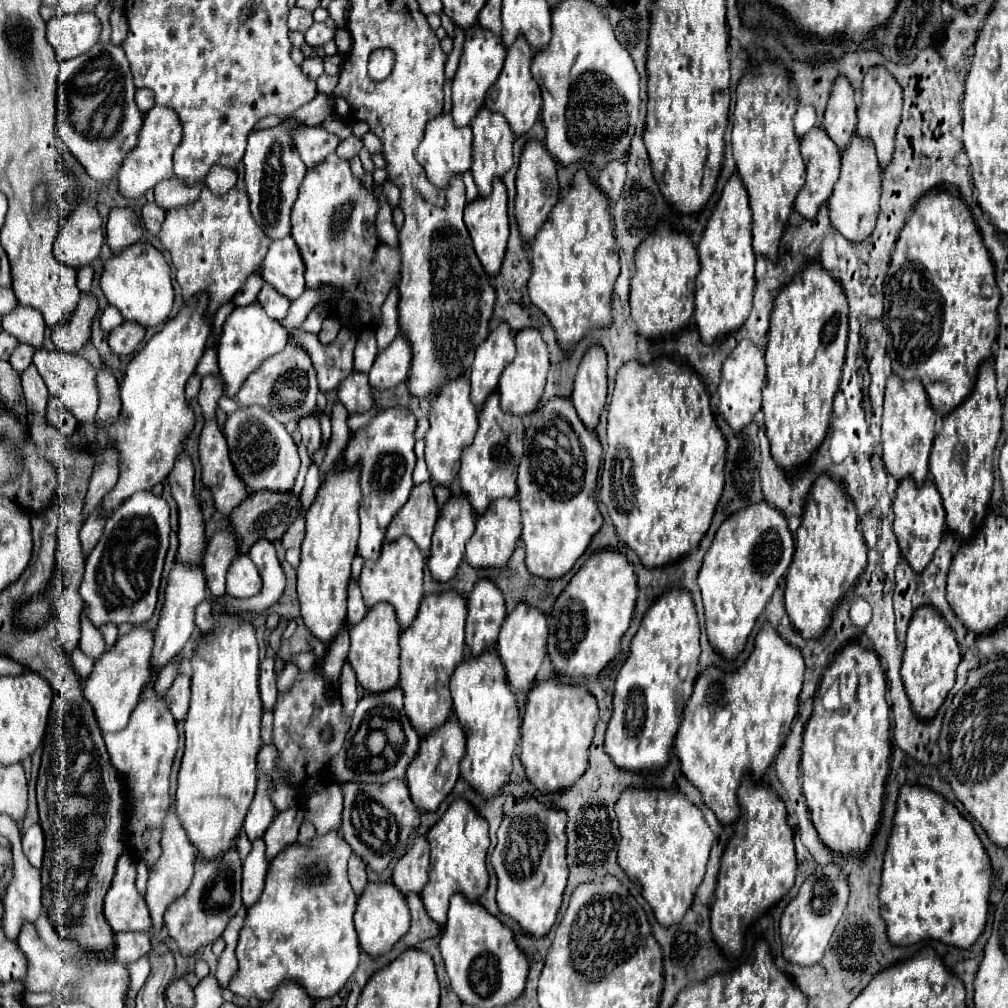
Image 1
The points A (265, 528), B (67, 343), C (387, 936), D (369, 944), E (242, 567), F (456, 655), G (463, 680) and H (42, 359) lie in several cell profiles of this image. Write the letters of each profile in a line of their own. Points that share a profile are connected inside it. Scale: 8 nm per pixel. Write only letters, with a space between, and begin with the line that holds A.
A
B
C D
E
F
G
H

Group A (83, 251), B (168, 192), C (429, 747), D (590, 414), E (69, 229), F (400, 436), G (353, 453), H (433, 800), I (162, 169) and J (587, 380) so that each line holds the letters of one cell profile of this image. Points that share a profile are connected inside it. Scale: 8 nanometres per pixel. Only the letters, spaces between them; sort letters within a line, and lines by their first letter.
A E
B
C H
D J
F G
I

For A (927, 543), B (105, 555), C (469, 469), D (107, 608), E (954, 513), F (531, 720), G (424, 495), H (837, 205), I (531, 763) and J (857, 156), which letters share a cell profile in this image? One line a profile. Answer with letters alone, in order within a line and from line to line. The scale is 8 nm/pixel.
A
B D
C
E
F I
G
H J

